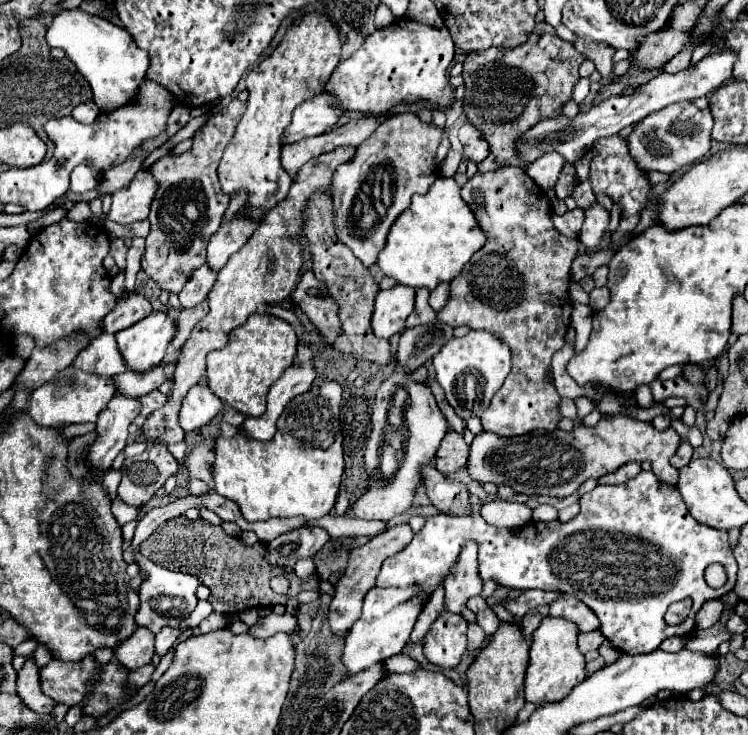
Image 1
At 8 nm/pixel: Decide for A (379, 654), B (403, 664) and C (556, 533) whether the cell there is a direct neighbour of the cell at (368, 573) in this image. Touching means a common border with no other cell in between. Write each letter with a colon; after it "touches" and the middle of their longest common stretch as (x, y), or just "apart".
A: touches (360, 609)
B: apart
C: touches (389, 556)

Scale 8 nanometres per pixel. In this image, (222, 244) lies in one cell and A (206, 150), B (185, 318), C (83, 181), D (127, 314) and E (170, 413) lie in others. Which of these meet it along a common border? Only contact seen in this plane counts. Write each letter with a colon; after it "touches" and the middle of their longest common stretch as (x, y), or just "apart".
A: touches (209, 240)
B: apart
C: apart
D: apart
E: touches (239, 248)

